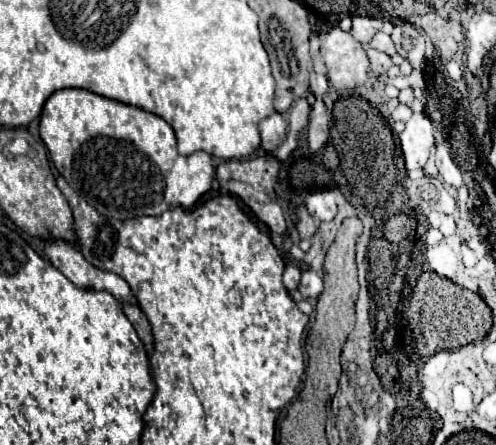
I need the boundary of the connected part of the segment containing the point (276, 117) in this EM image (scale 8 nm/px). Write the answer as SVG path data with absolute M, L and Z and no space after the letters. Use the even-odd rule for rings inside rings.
M274 113L270 117L266 117L260 123L260 137L262 137L262 147L272 153L284 139L286 139L286 129L288 129L288 121L284 119L284 115Z

